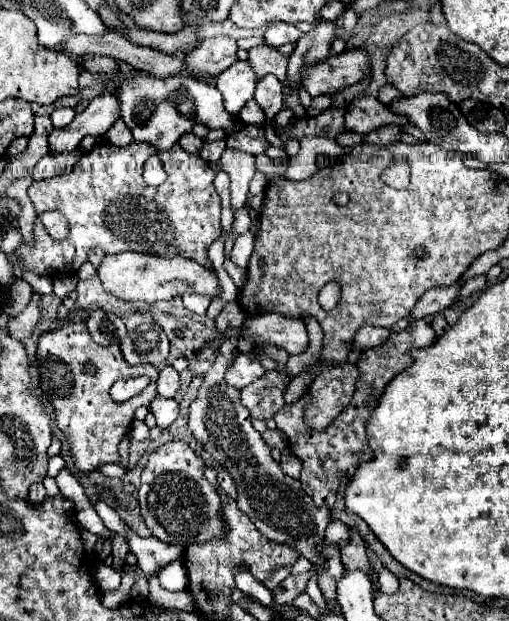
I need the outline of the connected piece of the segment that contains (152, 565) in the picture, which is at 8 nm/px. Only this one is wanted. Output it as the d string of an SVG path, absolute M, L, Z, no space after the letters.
M133 530L127 532L131 552L137 556L137 566L145 574L159 574L169 562L179 560L183 556L183 546L163 544L157 538L139 538Z

